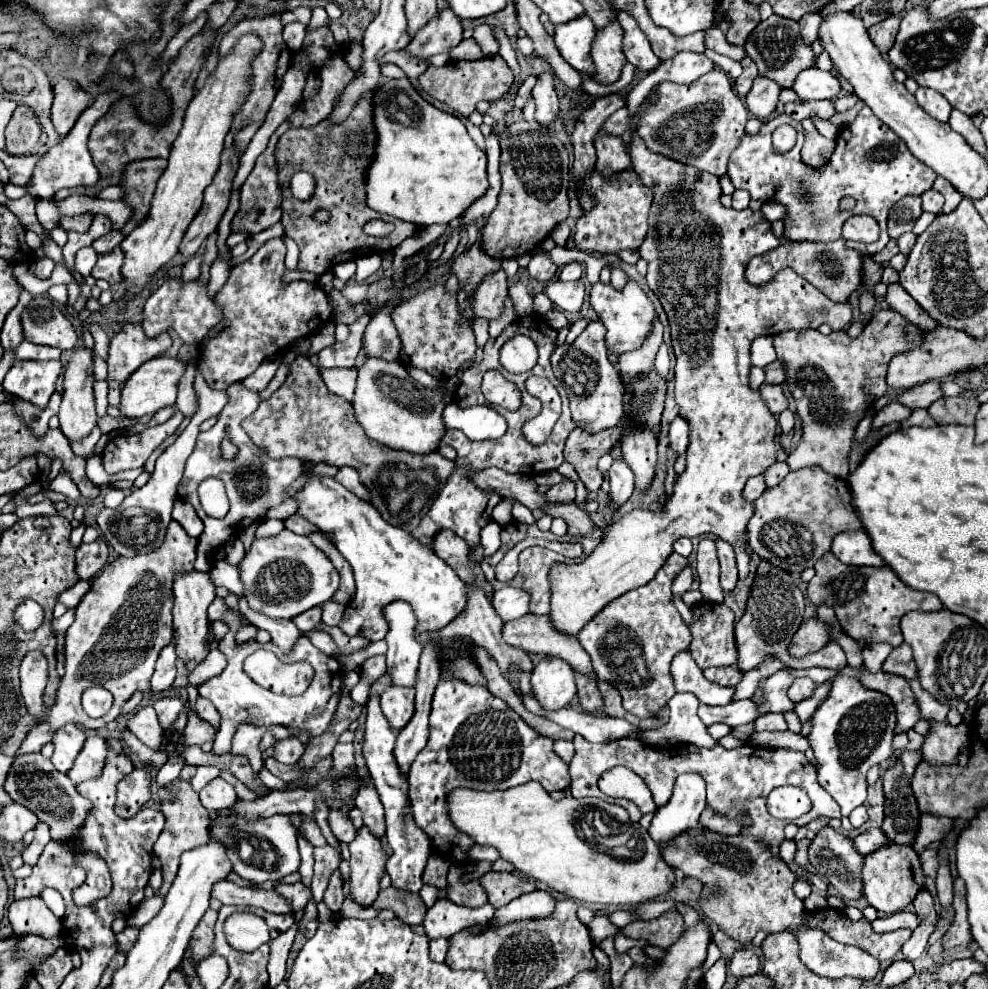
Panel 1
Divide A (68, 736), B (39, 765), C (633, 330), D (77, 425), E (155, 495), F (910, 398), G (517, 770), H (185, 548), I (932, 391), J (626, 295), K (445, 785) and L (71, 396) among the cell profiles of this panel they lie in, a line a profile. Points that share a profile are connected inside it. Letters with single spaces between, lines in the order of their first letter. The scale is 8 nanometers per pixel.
A
B
C J
D L
E
F I
G K
H

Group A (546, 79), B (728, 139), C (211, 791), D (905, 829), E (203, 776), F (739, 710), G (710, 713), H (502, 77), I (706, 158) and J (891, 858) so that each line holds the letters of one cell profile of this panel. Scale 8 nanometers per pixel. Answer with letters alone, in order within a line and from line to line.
A
B I
C
D
E
F G
H
J

